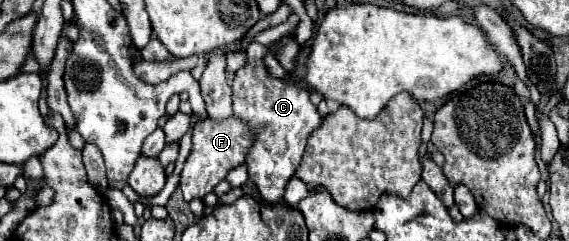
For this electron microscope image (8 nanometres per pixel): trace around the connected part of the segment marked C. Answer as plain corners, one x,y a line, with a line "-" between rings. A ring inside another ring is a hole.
250,42
246,54
248,64
236,72
232,84
234,116
238,116
238,120
242,120
252,134
252,146
246,154
248,174
256,182
260,196
266,202
276,204
282,200
286,184
300,164
310,132
320,126
322,118
318,114
318,108
312,104
308,90
284,84
282,80
276,80
266,72
262,62
266,46

